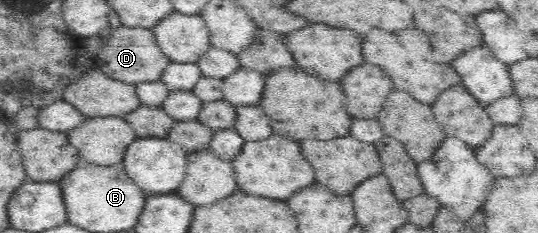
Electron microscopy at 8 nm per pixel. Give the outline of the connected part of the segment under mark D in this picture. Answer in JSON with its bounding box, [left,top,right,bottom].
[94,25,171,85]

